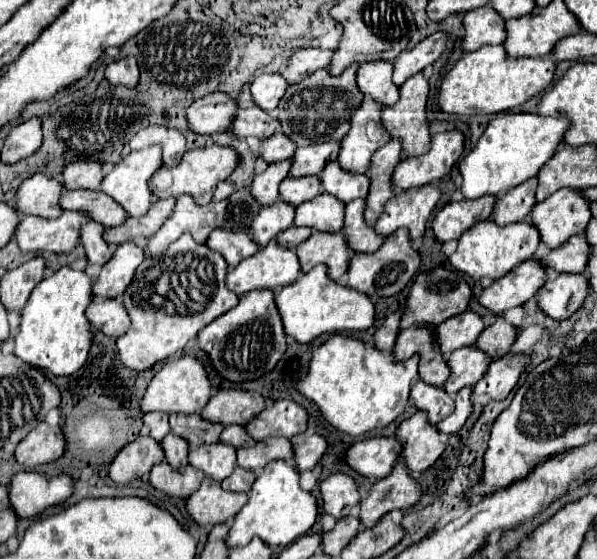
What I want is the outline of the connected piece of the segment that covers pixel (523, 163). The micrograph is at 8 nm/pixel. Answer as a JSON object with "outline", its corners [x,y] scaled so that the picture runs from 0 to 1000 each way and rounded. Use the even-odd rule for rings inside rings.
{"outline":[[[844,202],[844,206],[827,209],[817,220],[807,245],[801,249],[797,263],[767,295],[771,313],[774,313],[771,342],[774,342],[777,356],[804,356],[811,349],[834,352],[844,342],[894,317],[905,306],[905,299],[928,277],[931,263],[941,256],[941,242],[948,238],[951,224],[955,220],[948,220],[941,209],[905,209],[905,206],[888,206],[888,202]]]}

